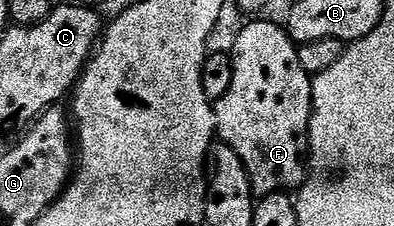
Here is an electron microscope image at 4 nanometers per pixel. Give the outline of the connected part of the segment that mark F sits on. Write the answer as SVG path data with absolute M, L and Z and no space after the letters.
M265 17L249 21L233 43L231 58L231 89L216 100L213 115L217 119L216 138L235 149L235 157L243 161L254 196L264 197L289 193L300 188L307 174L309 153L309 122L313 112L313 80L299 65L298 44L289 36L288 30L277 23L268 23Z

